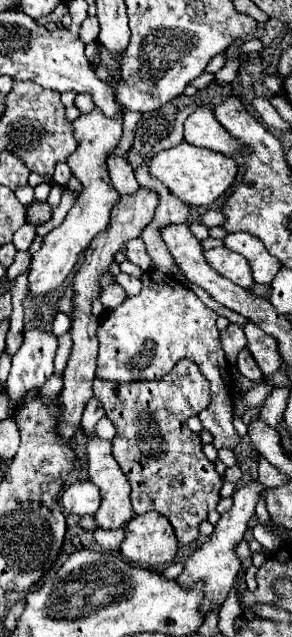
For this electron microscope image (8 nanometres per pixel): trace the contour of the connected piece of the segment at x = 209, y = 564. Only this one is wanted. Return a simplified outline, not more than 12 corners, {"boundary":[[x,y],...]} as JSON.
{"boundary":[[264,486],[236,488],[214,534],[184,562],[184,588],[204,580],[204,612],[226,600],[240,560],[234,546]]}

